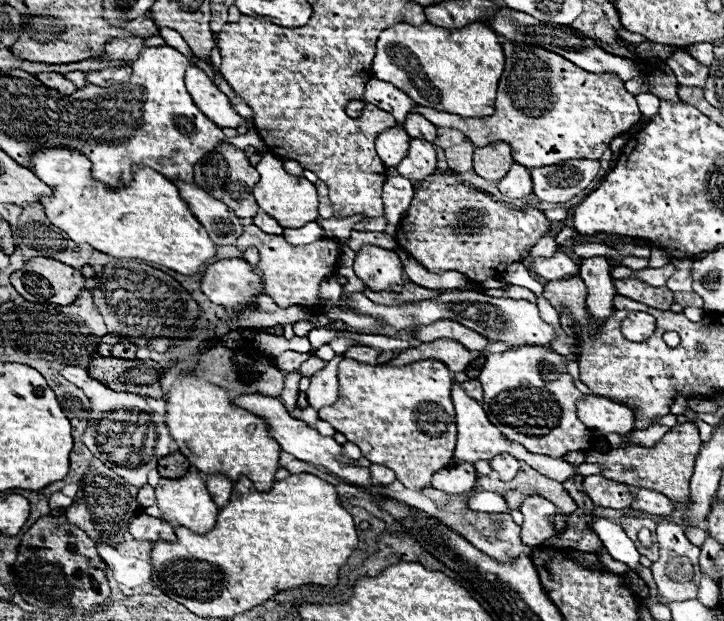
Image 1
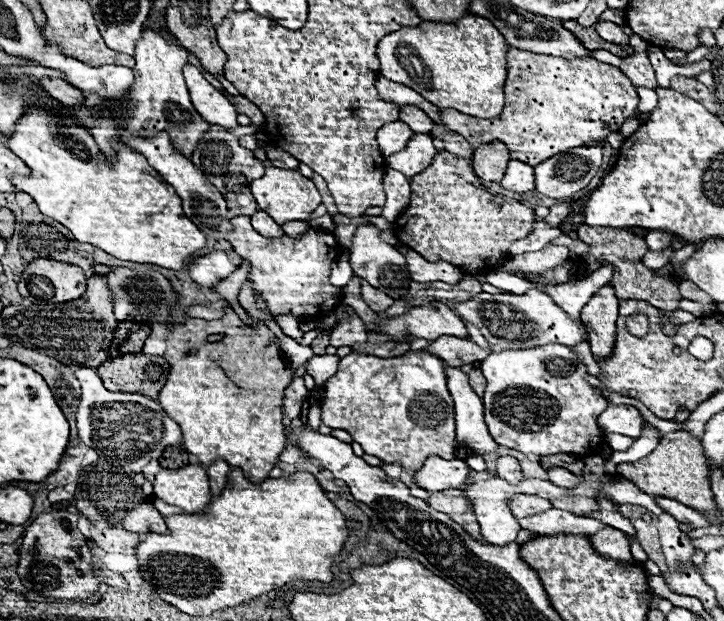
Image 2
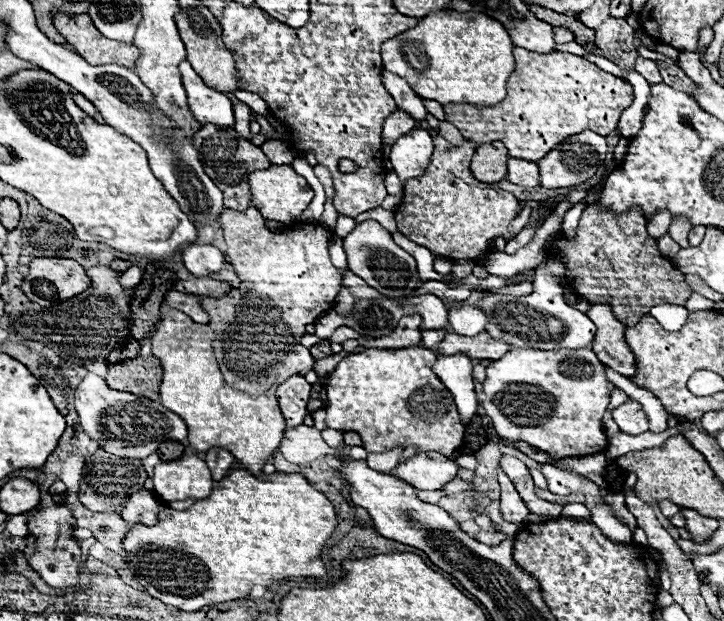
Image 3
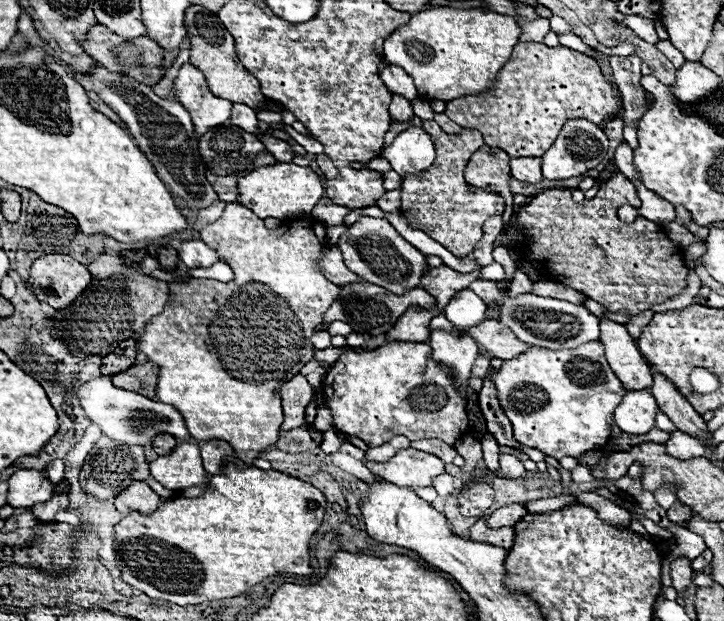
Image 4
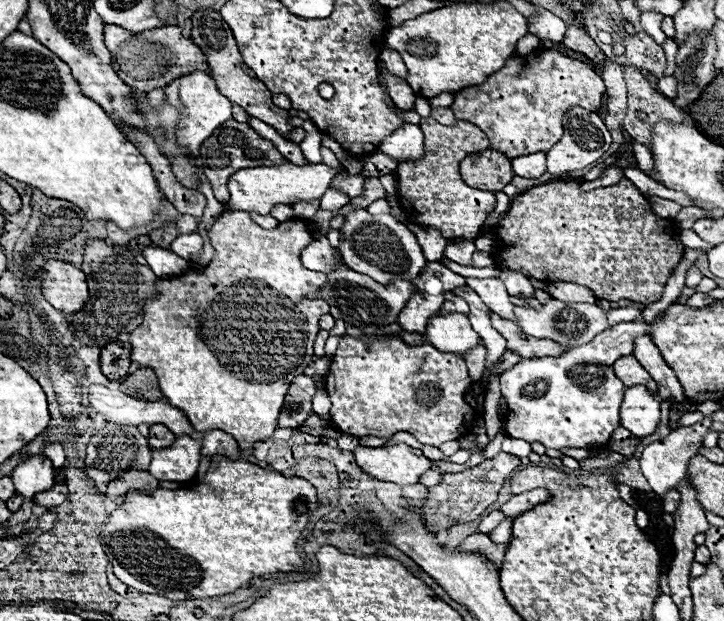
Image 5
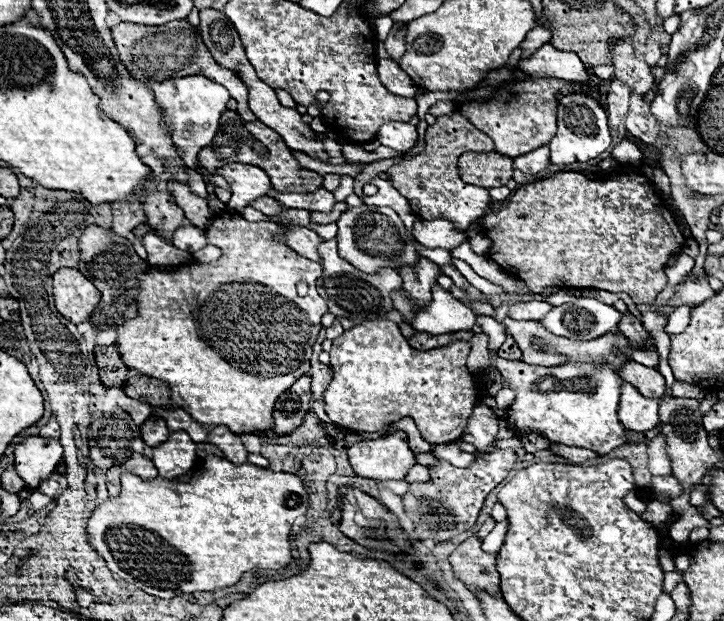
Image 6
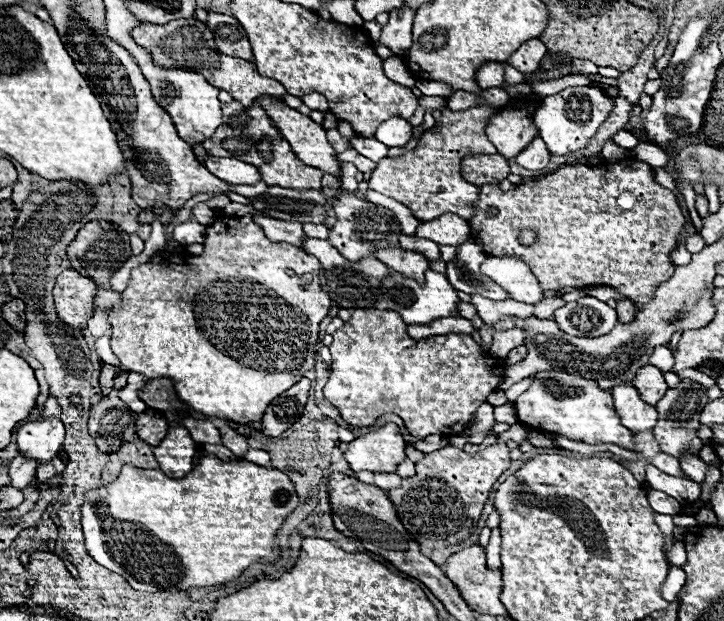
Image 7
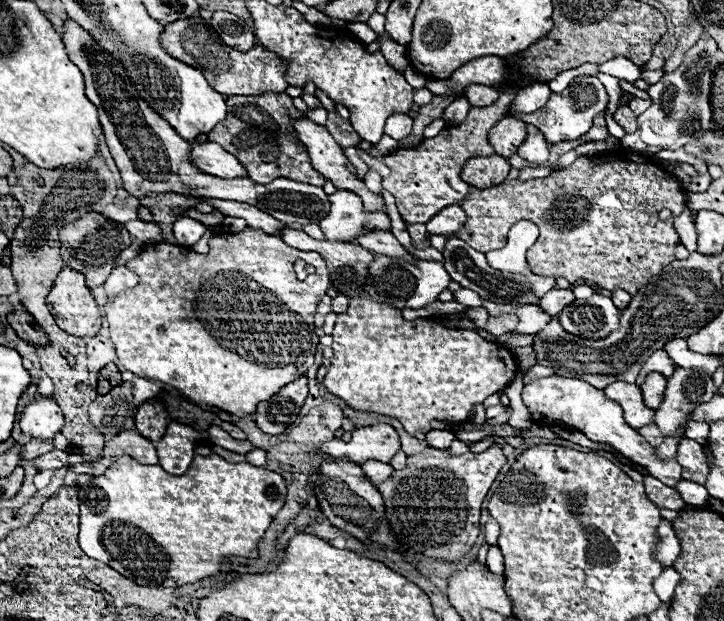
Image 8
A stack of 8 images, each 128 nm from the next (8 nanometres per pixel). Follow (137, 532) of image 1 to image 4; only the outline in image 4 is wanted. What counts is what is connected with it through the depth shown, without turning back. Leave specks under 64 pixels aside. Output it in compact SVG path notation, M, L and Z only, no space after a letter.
M134 480L114 498L114 506L122 514L132 510L150 514L154 512L154 508L158 508L158 504L160 504L160 496L142 480Z

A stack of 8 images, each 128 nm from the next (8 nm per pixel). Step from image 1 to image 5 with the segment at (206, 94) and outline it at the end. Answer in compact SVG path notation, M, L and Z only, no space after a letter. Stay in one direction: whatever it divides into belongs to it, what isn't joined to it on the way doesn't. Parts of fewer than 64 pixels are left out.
M196 70L196 72L190 72L186 76L180 76L172 84L168 84L164 88L164 102L180 110L176 138L178 138L178 144L188 150L188 156L192 160L200 158L200 146L202 146L202 142L216 128L220 128L226 120L232 118L232 114L230 114L232 102L218 92L216 82L212 80L212 76L206 74L206 72L202 72L202 70Z

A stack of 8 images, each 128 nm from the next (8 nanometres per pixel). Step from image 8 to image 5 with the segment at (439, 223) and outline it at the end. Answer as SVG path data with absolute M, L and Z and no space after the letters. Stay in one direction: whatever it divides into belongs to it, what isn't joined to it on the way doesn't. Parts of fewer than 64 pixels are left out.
M410 224L408 228L416 234L426 260L440 260L444 256L444 250L450 240L446 240L440 230L430 226L420 226L420 224Z

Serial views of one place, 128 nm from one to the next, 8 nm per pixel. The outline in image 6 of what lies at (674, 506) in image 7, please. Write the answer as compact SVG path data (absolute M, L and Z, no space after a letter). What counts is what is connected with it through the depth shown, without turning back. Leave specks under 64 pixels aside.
M652 500L652 502L648 502L648 510L646 510L646 514L642 514L642 518L646 518L650 524L658 524L658 522L668 520L670 514L672 514L672 506L668 502Z

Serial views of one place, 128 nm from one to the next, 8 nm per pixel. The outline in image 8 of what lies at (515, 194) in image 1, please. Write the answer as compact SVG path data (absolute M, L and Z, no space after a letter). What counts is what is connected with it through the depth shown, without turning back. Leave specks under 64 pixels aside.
M526 124L526 140L518 148L518 154L524 160L528 160L528 162L532 162L536 166L546 164L546 160L548 160L548 142L544 140L542 132L538 132L538 128Z

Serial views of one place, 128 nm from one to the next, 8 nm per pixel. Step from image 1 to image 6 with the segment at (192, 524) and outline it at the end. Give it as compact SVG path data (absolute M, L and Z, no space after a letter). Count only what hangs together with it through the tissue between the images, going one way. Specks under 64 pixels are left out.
M172 432L166 442L154 448L152 462L162 478L178 478L192 470L196 462L196 444L186 432Z

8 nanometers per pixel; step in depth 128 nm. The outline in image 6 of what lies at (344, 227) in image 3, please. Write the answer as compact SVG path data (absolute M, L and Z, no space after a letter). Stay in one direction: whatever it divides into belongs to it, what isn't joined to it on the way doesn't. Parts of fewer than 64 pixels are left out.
M342 176L340 186L338 186L338 190L334 192L334 196L336 196L338 202L344 202L344 198L350 196L350 194L354 194L354 178L352 178L352 176Z

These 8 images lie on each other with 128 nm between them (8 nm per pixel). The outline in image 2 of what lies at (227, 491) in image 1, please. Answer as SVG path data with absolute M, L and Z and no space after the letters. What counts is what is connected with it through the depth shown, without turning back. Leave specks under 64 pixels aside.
M216 460L206 470L208 470L212 494L220 494L224 490L224 486L226 486L226 476L230 472L230 464L226 460Z

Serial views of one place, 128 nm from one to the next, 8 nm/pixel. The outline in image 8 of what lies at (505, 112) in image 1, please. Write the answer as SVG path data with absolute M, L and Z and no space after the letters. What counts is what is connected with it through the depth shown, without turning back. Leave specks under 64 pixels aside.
M502 118L498 124L494 124L488 130L488 142L492 144L494 152L498 156L510 158L512 154L518 152L520 144L526 138L526 124L522 124L520 120L510 120L510 118Z

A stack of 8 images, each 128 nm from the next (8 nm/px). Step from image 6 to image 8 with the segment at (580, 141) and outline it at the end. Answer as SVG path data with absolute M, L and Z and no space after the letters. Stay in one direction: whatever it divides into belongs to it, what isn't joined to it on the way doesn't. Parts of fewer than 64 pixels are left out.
M578 76L572 80L572 84L566 90L552 94L546 108L540 108L538 112L524 114L524 112L514 112L514 108L508 106L506 116L518 118L526 124L534 124L546 136L548 142L556 144L562 140L578 140L582 134L586 134L592 126L594 116L600 114L602 110L606 110L606 106L608 106L608 94L606 94L604 84L594 76Z

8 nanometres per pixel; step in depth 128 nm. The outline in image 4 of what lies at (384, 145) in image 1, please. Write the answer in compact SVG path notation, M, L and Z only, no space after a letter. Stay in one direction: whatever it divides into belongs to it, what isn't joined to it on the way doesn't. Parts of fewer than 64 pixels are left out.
M392 94L390 116L392 116L394 120L410 120L410 118L414 116L414 114L412 114L412 106L410 106L410 102L408 102L404 96Z

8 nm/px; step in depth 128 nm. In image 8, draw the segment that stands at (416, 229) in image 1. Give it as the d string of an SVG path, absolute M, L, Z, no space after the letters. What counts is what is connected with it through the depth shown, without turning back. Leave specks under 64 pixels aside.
M508 88L500 92L500 98L486 108L472 106L466 120L458 126L446 126L436 138L426 138L420 146L412 150L394 150L384 156L384 164L390 166L392 174L382 180L382 186L396 198L398 212L408 224L426 224L434 214L450 204L462 202L470 186L460 180L460 170L468 158L490 156L494 150L488 144L488 130L504 118L506 106L514 100L518 88Z

